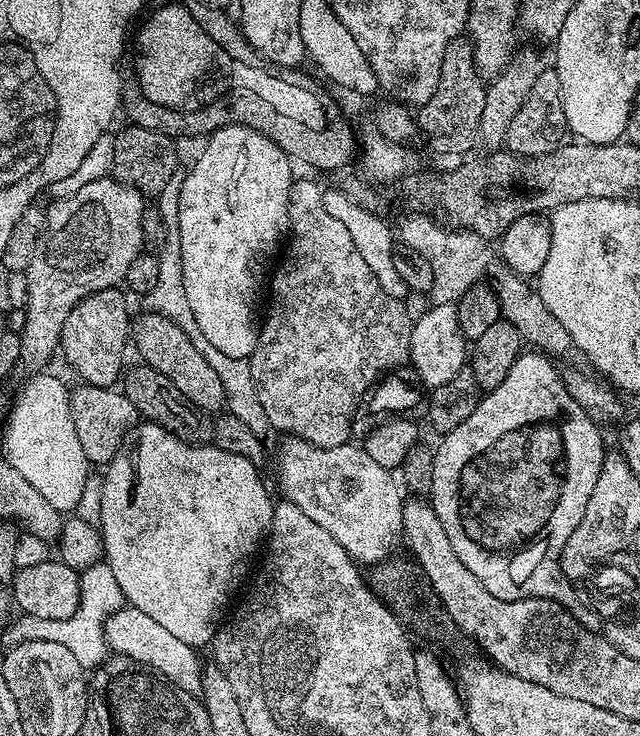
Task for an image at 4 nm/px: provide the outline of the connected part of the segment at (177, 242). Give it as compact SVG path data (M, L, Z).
M178 164L174 170L174 174L170 176L166 187L162 190L162 194L156 198L156 207L159 213L162 214L164 223L166 224L166 243L159 255L158 264L158 279L157 285L154 286L147 297L148 306L161 316L169 317L175 321L184 333L194 342L194 346L202 352L202 356L206 358L206 362L210 361L210 354L204 346L204 342L200 340L202 332L198 330L198 322L194 319L194 314L191 313L190 302L187 301L185 283L182 277L182 256L181 256L181 235L178 229L178 200L181 198L182 182L185 181L188 168L185 165Z

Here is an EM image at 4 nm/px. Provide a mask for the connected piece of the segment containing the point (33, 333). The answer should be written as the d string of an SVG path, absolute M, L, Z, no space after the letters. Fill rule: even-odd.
M105 178L103 180L95 180L86 186L82 186L82 190L65 195L64 200L56 200L52 205L47 205L46 208L46 223L44 233L38 242L38 246L34 250L34 258L30 258L30 266L27 270L28 278L28 303L23 305L25 312L25 326L18 333L20 338L20 364L33 364L36 370L40 370L44 363L51 358L52 355L57 355L60 346L60 331L66 322L66 318L70 318L70 310L74 310L74 306L82 298L86 298L92 292L98 290L106 290L107 288L115 288L124 284L124 275L126 270L130 270L130 262L134 262L134 258L138 258L142 254L144 248L144 235L142 234L142 218L146 207L145 197L140 195L137 188L132 188L128 184L122 183L121 180L115 178Z

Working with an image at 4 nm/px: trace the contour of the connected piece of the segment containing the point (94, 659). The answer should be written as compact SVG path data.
M99 562L80 572L80 601L78 610L74 610L74 614L70 618L39 620L33 616L21 615L20 621L16 625L13 623L7 629L7 631L9 630L9 641L58 642L58 646L66 646L66 650L70 650L70 654L74 654L74 658L78 658L78 662L86 670L95 670L110 656L109 646L104 641L104 624L108 621L108 617L125 607L125 604L122 586L118 586L118 578L114 578L114 570L110 570L107 562Z

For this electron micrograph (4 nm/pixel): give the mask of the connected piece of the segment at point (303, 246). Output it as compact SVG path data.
M293 179L292 192L288 196L289 233L286 237L286 247L275 265L275 267L277 266L276 273L273 276L271 273L270 292L272 288L272 301L269 304L267 301L266 315L261 323L259 340L255 344L255 349L252 351L248 361L255 395L264 409L271 429L278 429L288 436L296 436L310 442L312 445L317 445L319 448L336 448L351 439L352 420L359 409L357 406L360 395L362 395L362 398L379 381L381 376L399 369L401 367L400 363L405 363L408 360L410 334L412 333L414 320L411 315L408 317L408 312L404 309L405 301L401 297L386 294L386 290L382 290L382 286L378 286L378 278L374 278L373 270L370 270L370 266L366 266L366 258L362 258L362 250L358 250L354 246L354 241L349 231L342 226L341 222L338 222L338 219L326 212L326 208L323 205L324 191L323 187L319 187L312 180Z

